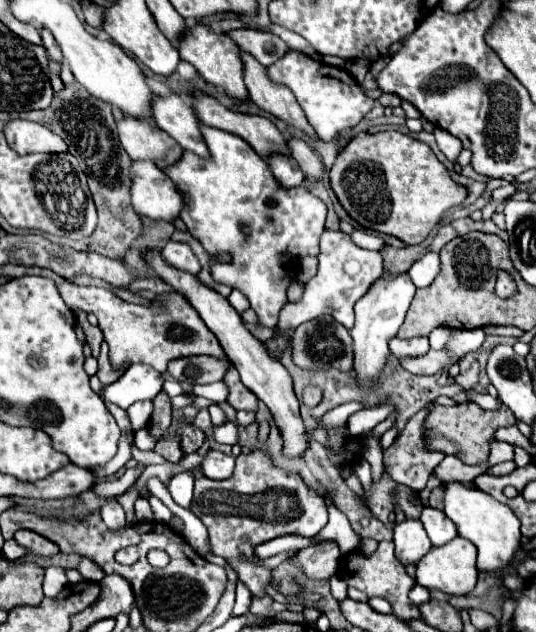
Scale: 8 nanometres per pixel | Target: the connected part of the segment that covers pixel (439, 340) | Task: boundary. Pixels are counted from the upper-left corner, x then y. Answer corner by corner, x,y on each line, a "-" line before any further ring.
439,327
434,329
431,334
429,334
430,348
434,350
440,350
447,343
447,339
451,336
450,328

